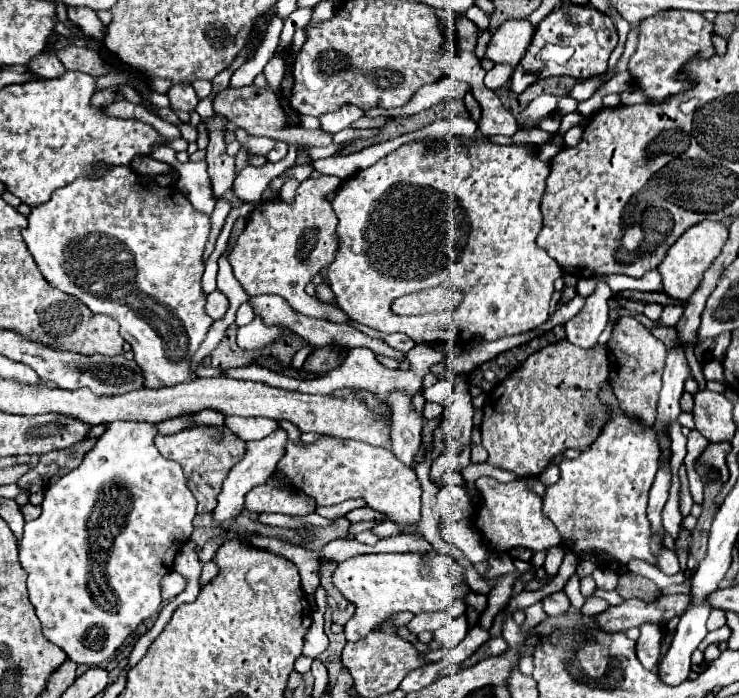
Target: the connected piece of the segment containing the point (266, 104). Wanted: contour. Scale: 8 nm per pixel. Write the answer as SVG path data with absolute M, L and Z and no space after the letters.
M244 86L244 88L226 88L214 98L214 112L226 116L234 126L244 128L248 134L254 136L268 136L282 140L286 144L298 144L298 146L330 146L332 144L332 134L326 134L322 128L316 130L306 130L302 124L290 122L290 116L282 108L280 100L274 96L270 88L256 88Z

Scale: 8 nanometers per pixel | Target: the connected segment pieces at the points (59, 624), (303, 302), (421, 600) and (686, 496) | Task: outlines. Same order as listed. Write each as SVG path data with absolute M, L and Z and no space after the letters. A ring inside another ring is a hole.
M112 422L112 424L108 424L108 430L98 438L96 446L84 456L82 464L76 470L62 476L56 484L52 484L44 492L44 500L40 504L42 514L36 520L24 524L24 534L22 534L22 540L20 540L20 546L18 546L18 560L20 560L20 566L28 574L30 602L34 604L36 616L42 622L44 636L52 644L60 646L68 654L68 658L72 662L76 662L76 664L96 666L96 664L104 662L106 658L110 658L122 646L122 642L136 630L136 626L140 622L144 622L146 618L158 614L160 602L162 602L162 598L160 598L160 580L172 570L172 564L174 564L174 558L176 558L178 550L192 536L192 530L194 530L192 520L196 516L196 500L194 500L192 492L186 486L182 466L178 462L174 462L174 460L164 458L156 450L156 446L154 446L154 436L156 434L158 434L158 430L152 424L144 424L144 422L142 424L140 422Z
M320 176L304 180L294 196L294 202L264 200L246 218L246 228L238 238L238 246L230 254L230 264L234 268L236 280L244 286L250 296L258 294L278 294L294 310L310 318L322 318L338 324L348 324L352 318L334 304L322 304L316 298L310 298L304 288L306 284L326 266L334 262L338 240L336 224L338 218L332 210L332 204L326 200L326 194L334 192L340 184L336 176Z
M444 552L358 554L336 566L332 584L344 594L346 600L356 604L356 614L344 626L346 640L350 642L366 636L376 624L382 624L394 612L408 610L412 614L418 614L446 610L454 600L464 600L472 592L466 582L464 568ZM424 568L428 568L428 576L422 574Z
M682 464L678 471L680 480L679 490L679 508L683 518L690 514L692 505L694 504L693 498L689 490L689 482L685 464Z

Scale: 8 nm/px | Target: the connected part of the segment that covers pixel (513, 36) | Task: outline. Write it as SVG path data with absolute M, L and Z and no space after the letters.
M508 20L492 36L486 46L486 58L496 64L516 66L530 46L534 28L528 20Z

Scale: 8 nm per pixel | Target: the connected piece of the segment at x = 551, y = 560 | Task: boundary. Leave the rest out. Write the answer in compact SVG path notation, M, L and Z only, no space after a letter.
M552 546L548 552L546 552L546 562L544 562L544 568L546 568L546 574L550 574L552 578L556 576L560 564L564 560L564 548L560 546Z

